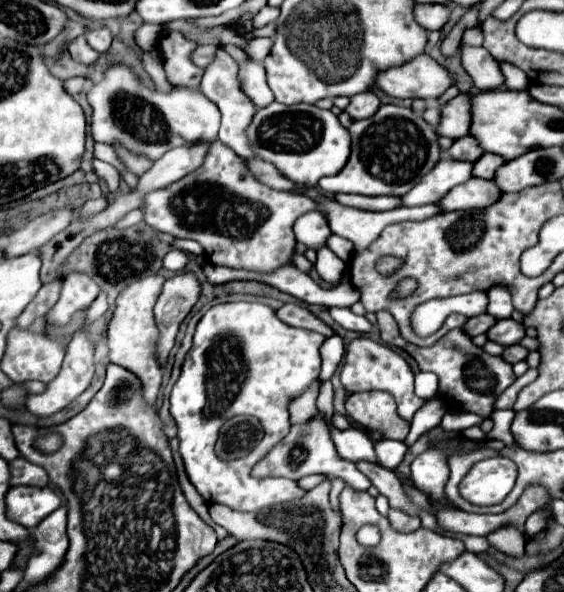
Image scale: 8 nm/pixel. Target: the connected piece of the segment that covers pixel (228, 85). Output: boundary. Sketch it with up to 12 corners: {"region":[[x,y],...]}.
{"region":[[219,47],[201,91],[219,107],[219,141],[257,155],[245,131],[257,109],[243,93],[239,63]]}

